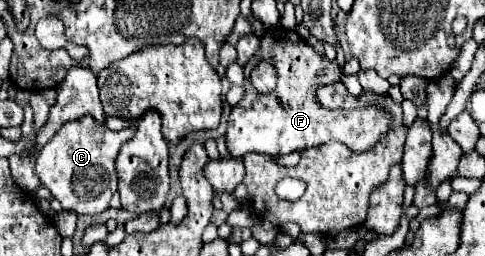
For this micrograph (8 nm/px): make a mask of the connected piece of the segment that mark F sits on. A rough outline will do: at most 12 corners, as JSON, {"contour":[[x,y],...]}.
{"contour":[[269,29],[277,87],[245,79],[227,151],[271,157],[341,141],[369,151],[381,107],[331,111],[319,85],[341,77],[295,31]]}

